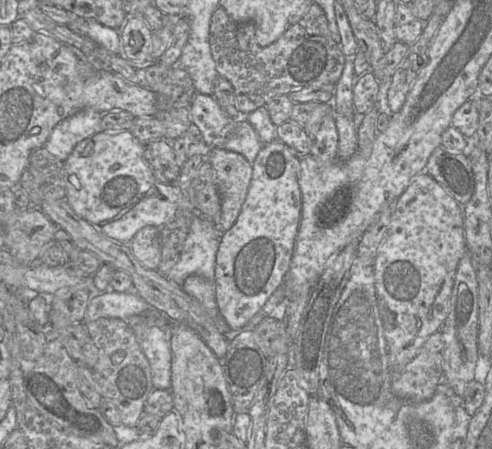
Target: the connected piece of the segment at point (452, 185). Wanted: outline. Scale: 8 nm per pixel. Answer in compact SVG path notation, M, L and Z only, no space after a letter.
M442 145L430 155L425 172L438 182L460 206L465 206L474 192L474 175L463 152L450 152Z

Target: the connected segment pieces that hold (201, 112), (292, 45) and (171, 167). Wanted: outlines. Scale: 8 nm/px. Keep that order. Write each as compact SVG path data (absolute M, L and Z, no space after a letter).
M196 93L190 111L191 123L195 125L202 142L208 147L223 140L225 131L231 127L232 118L221 108L214 96Z
M314 2L301 20L267 47L257 44L253 24L235 23L220 6L211 18L209 42L217 72L231 83L236 108L241 116L265 106L268 100L277 95L289 95L311 85L336 85L346 61L330 34L324 10Z
M160 139L145 144L145 159L157 181L177 185L181 167L176 163L171 142Z

